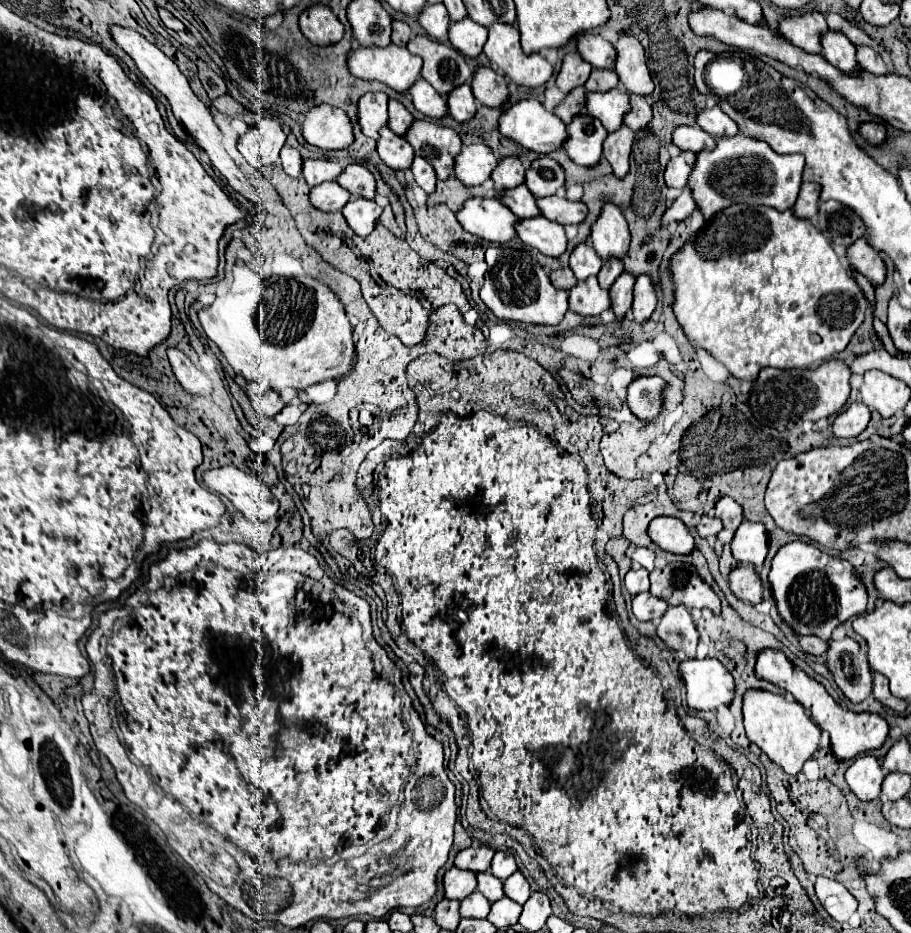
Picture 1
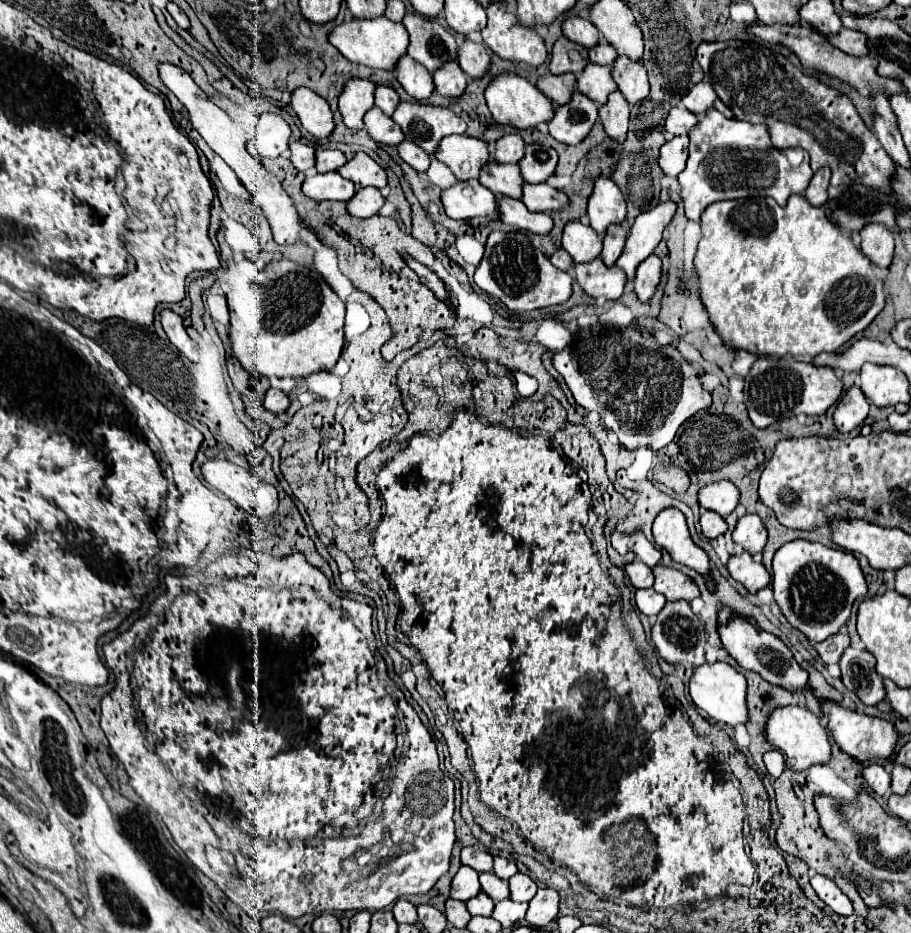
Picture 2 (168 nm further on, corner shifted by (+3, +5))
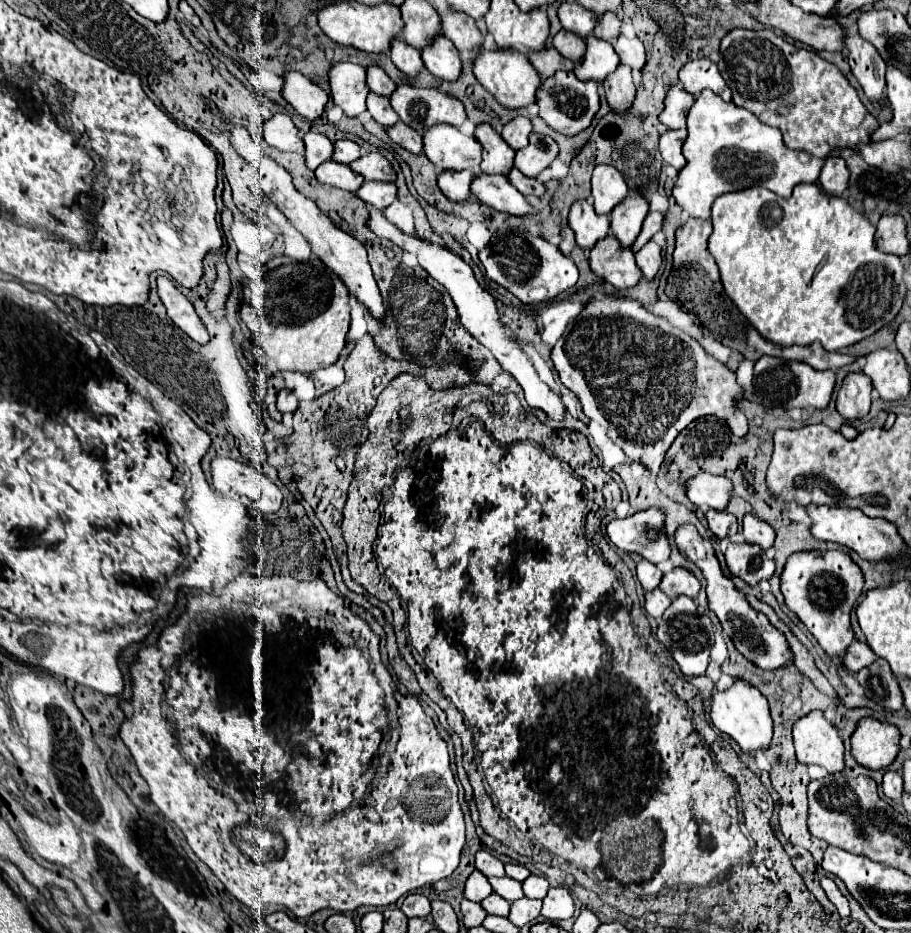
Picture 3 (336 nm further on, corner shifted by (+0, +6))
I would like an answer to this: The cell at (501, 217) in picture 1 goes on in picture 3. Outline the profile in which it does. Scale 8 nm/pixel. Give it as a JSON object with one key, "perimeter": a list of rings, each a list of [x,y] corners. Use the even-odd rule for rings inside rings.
{"perimeter":[[[443,170],[437,174],[437,186],[453,202],[465,202],[471,198],[471,190],[469,190],[471,180],[473,180],[471,170],[459,170],[459,172]]]}

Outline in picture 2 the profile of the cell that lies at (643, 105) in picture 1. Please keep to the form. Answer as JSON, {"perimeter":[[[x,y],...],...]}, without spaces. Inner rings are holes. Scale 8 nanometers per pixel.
{"perimeter":[[[618,57],[612,67],[612,75],[620,87],[620,93],[628,99],[628,105],[640,103],[650,93],[646,69],[642,63],[634,63],[626,57]]]}

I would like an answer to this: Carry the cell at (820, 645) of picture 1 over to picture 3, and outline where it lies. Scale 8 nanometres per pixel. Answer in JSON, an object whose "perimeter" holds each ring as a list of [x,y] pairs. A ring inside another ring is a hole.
{"perimeter":[[[853,642],[853,646],[849,646],[847,652],[849,652],[849,654],[845,656],[845,658],[847,658],[847,660],[845,660],[845,662],[847,662],[845,668],[851,670],[853,674],[859,672],[861,668],[865,668],[867,664],[873,664],[873,662],[877,660],[875,652],[873,652],[867,644],[861,644],[861,642]]]}

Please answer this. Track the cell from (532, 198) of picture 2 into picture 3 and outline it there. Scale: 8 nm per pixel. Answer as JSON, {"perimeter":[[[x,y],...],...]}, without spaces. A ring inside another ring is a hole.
{"perimeter":[[[511,168],[507,174],[507,180],[525,196],[543,196],[545,194],[545,186],[541,182],[537,182],[535,178],[527,178],[523,174],[519,174],[519,170]]]}

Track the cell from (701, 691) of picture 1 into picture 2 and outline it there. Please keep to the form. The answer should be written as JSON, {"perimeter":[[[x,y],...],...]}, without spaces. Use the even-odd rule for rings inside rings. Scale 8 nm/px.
{"perimeter":[[[716,661],[696,667],[690,677],[690,697],[700,711],[718,723],[728,723],[732,727],[746,723],[746,679],[728,663]]]}

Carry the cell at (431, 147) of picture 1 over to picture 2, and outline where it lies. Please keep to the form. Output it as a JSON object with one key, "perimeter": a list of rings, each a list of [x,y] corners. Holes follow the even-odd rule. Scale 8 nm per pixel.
{"perimeter":[[[400,103],[392,119],[402,127],[408,141],[422,147],[430,157],[436,155],[440,139],[466,131],[466,123],[450,109],[426,103]]]}

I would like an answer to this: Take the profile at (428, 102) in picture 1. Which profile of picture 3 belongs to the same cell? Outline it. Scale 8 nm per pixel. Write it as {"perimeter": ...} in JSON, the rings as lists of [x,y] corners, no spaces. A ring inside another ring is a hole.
{"perimeter":[[[401,36],[397,38],[397,42],[391,44],[391,60],[407,76],[417,76],[423,68],[421,52],[415,50],[413,46],[407,46],[407,42],[403,42]]]}

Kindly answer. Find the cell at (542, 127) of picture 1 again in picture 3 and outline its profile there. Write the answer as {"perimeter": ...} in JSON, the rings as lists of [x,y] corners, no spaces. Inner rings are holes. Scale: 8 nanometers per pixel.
{"perimeter":[[[479,48],[473,58],[473,72],[477,80],[507,108],[525,108],[535,102],[535,92],[541,84],[539,74],[527,60],[527,56],[519,50],[499,50],[495,48]]]}

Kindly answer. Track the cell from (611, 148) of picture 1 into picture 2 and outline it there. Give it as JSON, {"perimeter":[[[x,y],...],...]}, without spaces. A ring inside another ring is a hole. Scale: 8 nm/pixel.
{"perimeter":[[[620,91],[612,93],[608,97],[608,103],[600,107],[600,121],[604,125],[606,135],[612,141],[622,143],[628,133],[628,117],[630,117],[630,107]]]}

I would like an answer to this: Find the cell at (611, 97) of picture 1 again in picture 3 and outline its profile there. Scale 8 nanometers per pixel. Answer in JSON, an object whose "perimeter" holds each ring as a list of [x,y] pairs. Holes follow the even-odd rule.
{"perimeter":[[[589,34],[585,42],[587,42],[587,54],[581,58],[581,62],[575,64],[573,72],[579,80],[603,82],[619,66],[619,56],[615,54],[609,42],[593,38],[593,34]]]}

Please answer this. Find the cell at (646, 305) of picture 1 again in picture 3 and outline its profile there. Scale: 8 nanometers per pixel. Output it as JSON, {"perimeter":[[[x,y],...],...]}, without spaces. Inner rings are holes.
{"perimeter":[[[651,240],[635,254],[635,258],[637,258],[637,266],[643,270],[643,276],[651,280],[651,278],[655,278],[659,266],[661,266],[661,260],[663,260],[661,246],[655,240]]]}

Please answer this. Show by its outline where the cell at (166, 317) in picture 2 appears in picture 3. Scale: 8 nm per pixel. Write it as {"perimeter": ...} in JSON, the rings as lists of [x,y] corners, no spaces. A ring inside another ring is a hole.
{"perimeter":[[[159,276],[157,278],[157,292],[159,292],[159,298],[165,304],[167,314],[173,320],[173,324],[177,328],[181,328],[187,336],[191,336],[195,342],[207,344],[209,342],[207,328],[203,326],[191,300],[175,286],[175,282],[167,276]]]}

